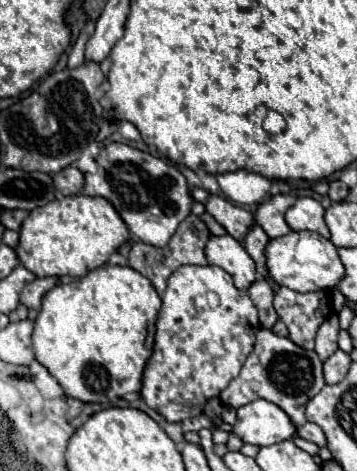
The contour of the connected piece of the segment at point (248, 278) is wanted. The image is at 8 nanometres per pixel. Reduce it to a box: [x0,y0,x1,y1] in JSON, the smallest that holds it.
[204,234,256,290]

